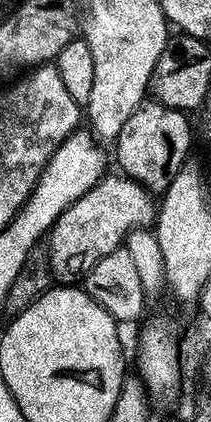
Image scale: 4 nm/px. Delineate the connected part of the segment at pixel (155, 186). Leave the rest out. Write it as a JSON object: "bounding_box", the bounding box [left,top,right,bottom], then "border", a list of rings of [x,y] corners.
{"bounding_box":[116,98,192,194],"border":[[[148,98],[140,104],[126,126],[122,126],[116,135],[116,164],[121,173],[130,180],[136,180],[153,194],[162,194],[174,182],[178,170],[189,163],[188,151],[192,148],[192,128],[188,125],[189,117],[177,108],[168,108]]]}

